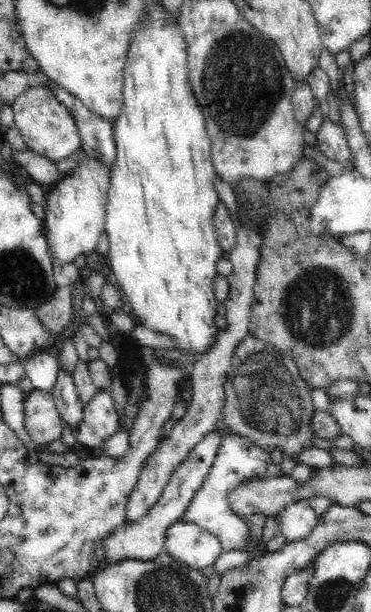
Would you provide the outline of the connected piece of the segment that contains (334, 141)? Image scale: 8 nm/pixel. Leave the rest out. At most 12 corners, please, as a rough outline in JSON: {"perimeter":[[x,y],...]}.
{"perimeter":[[328,118],[316,133],[319,149],[344,164],[352,155],[345,132]]}

